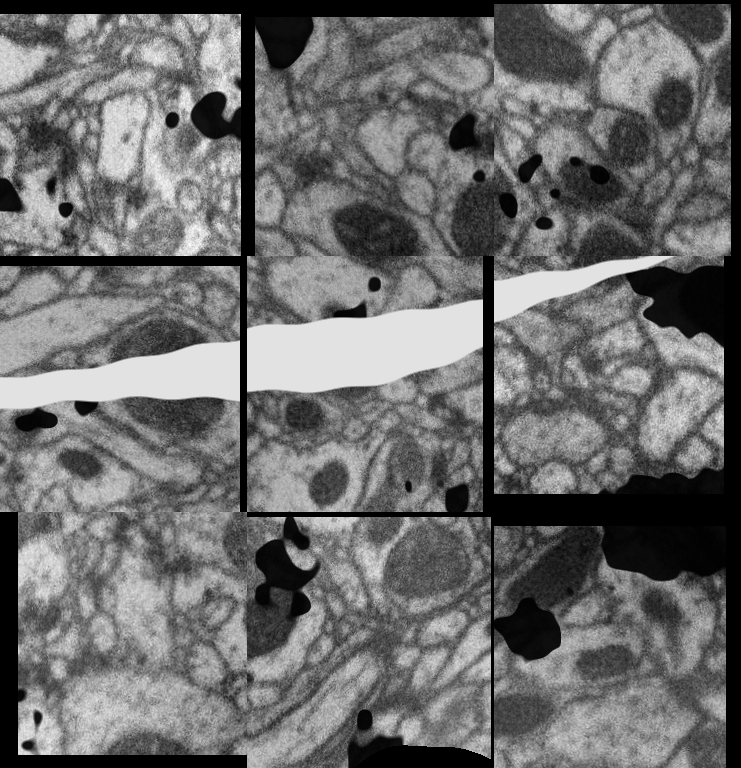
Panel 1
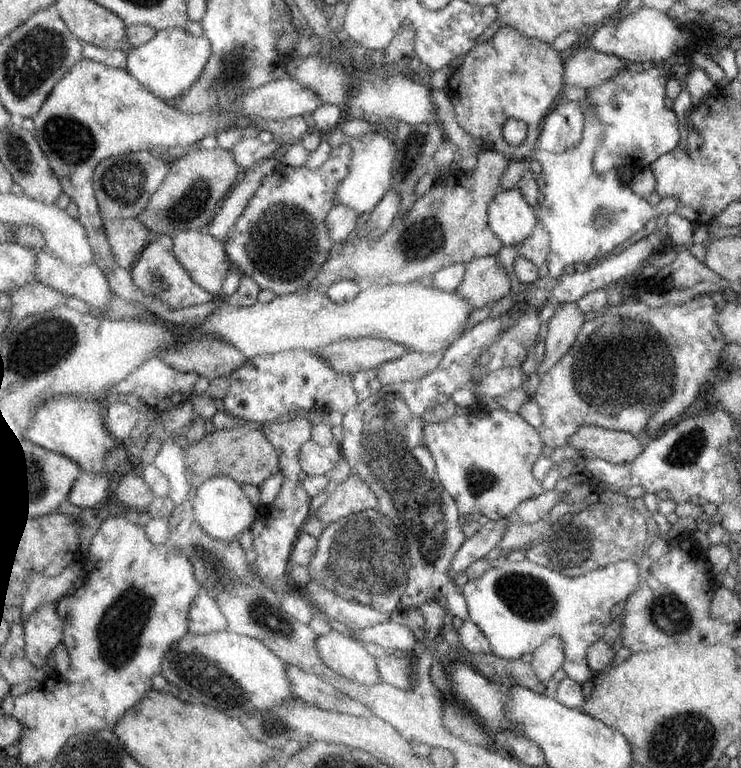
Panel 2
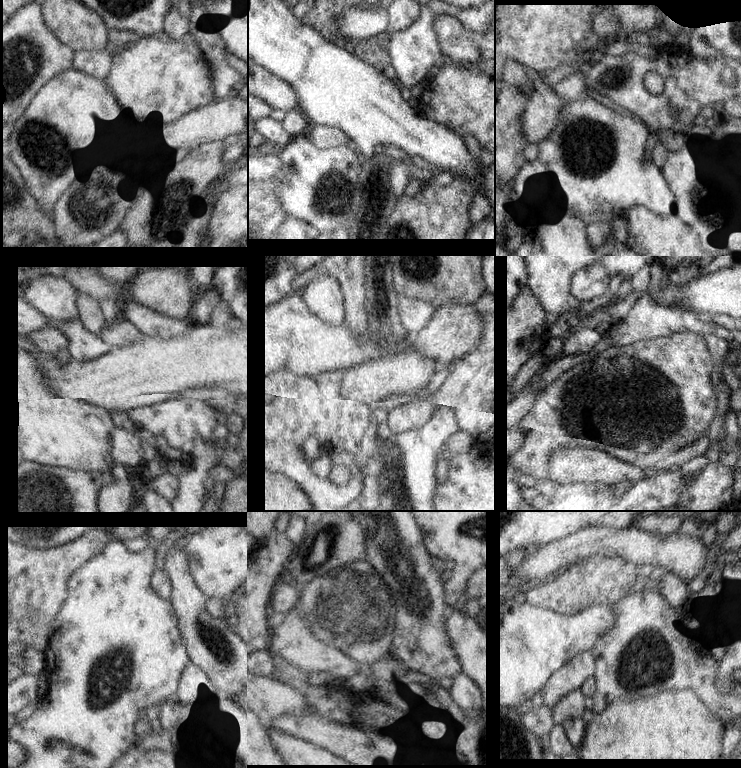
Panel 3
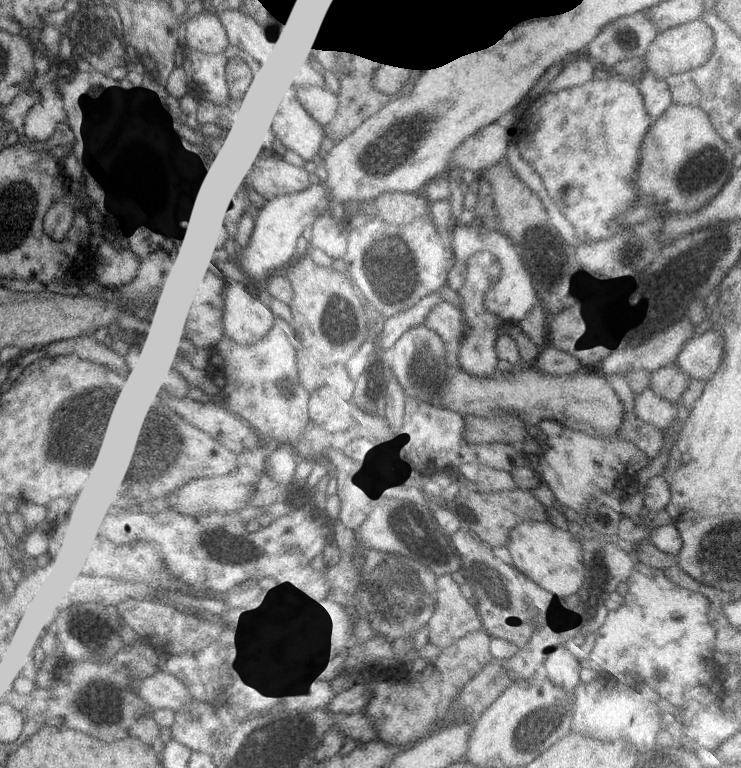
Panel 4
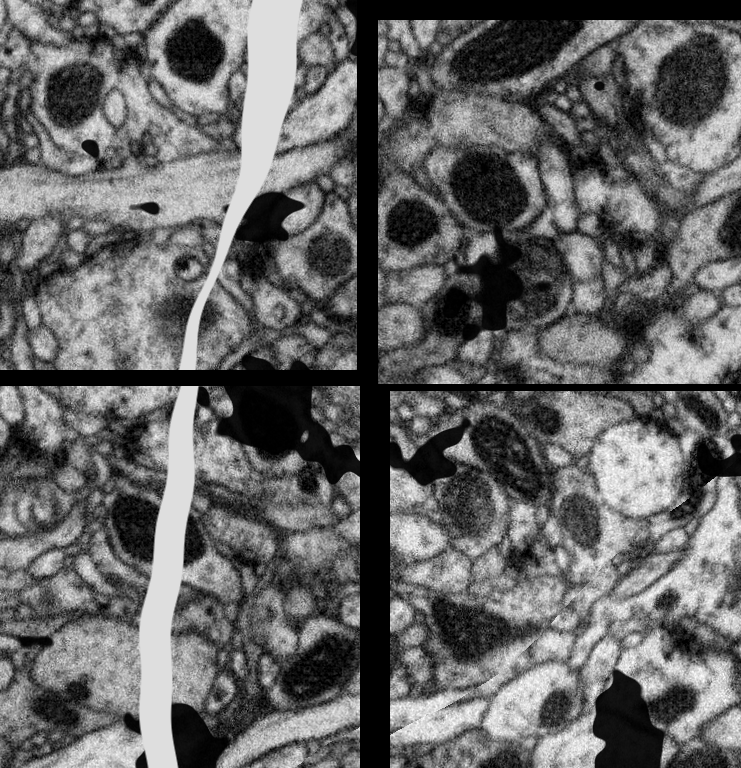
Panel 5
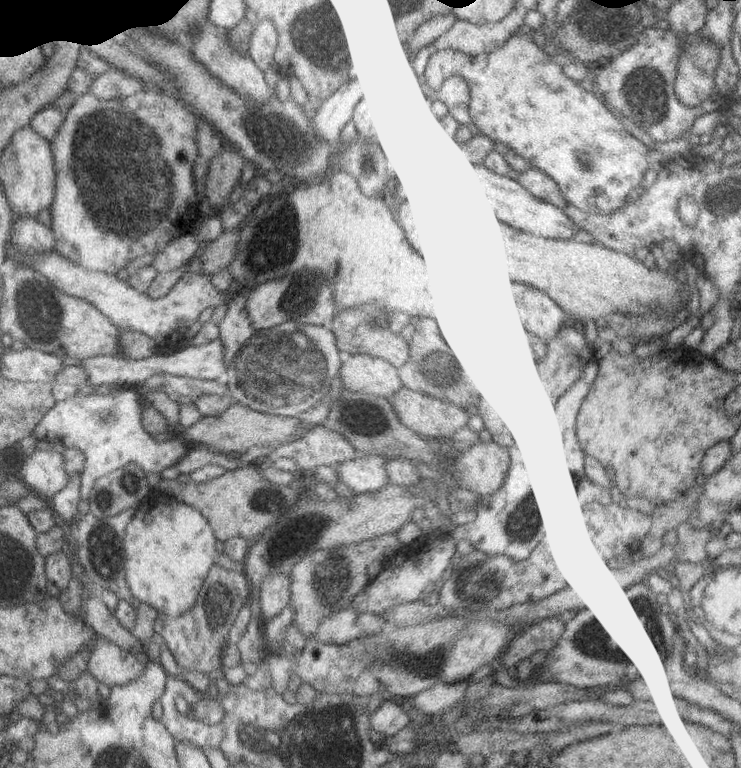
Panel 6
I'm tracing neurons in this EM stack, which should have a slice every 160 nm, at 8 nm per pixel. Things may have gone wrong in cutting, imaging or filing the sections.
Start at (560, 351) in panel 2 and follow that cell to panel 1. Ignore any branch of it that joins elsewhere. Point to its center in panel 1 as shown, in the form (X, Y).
(218, 303)

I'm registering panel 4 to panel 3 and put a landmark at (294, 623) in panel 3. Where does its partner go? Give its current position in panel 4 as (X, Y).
(461, 605)

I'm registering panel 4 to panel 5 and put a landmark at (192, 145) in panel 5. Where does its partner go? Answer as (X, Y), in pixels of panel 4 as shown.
(128, 260)

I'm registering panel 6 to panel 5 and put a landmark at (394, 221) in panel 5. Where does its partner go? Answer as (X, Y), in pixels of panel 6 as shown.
(385, 316)

